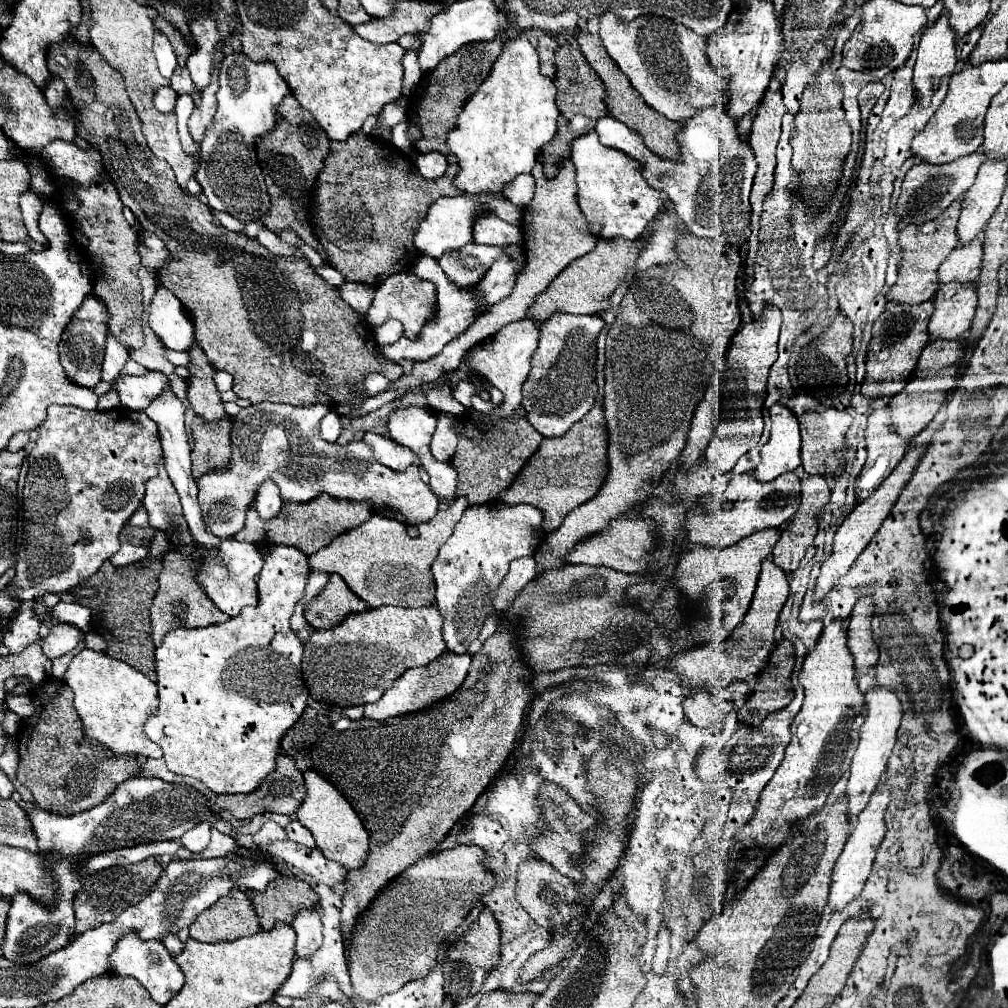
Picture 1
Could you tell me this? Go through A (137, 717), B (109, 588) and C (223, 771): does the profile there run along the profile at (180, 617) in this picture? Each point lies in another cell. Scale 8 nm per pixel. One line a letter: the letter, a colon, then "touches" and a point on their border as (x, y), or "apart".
A: apart
B: touches (151, 604)
C: touches (190, 628)

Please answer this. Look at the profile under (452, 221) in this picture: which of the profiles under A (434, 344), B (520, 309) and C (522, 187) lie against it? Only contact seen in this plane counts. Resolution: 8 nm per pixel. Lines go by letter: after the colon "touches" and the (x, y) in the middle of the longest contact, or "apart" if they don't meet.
A: touches (429, 256)
B: touches (521, 216)
C: touches (510, 201)

